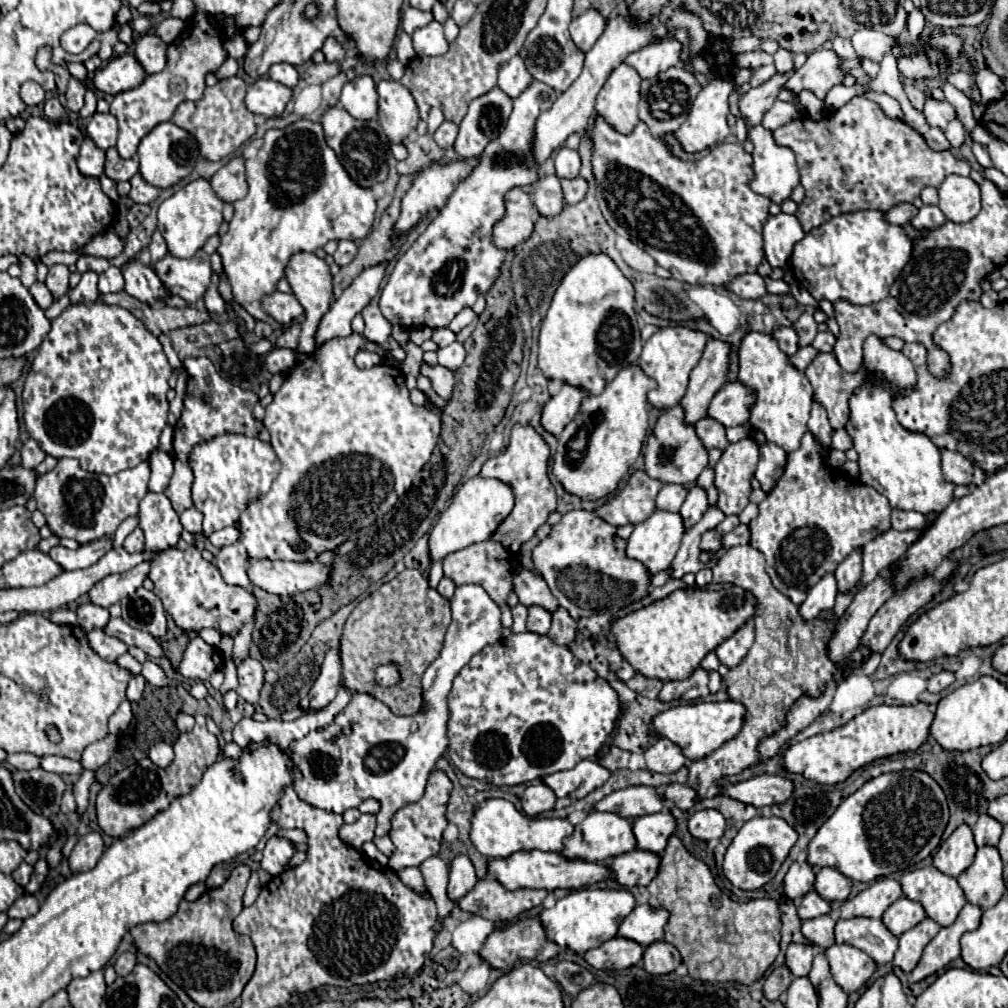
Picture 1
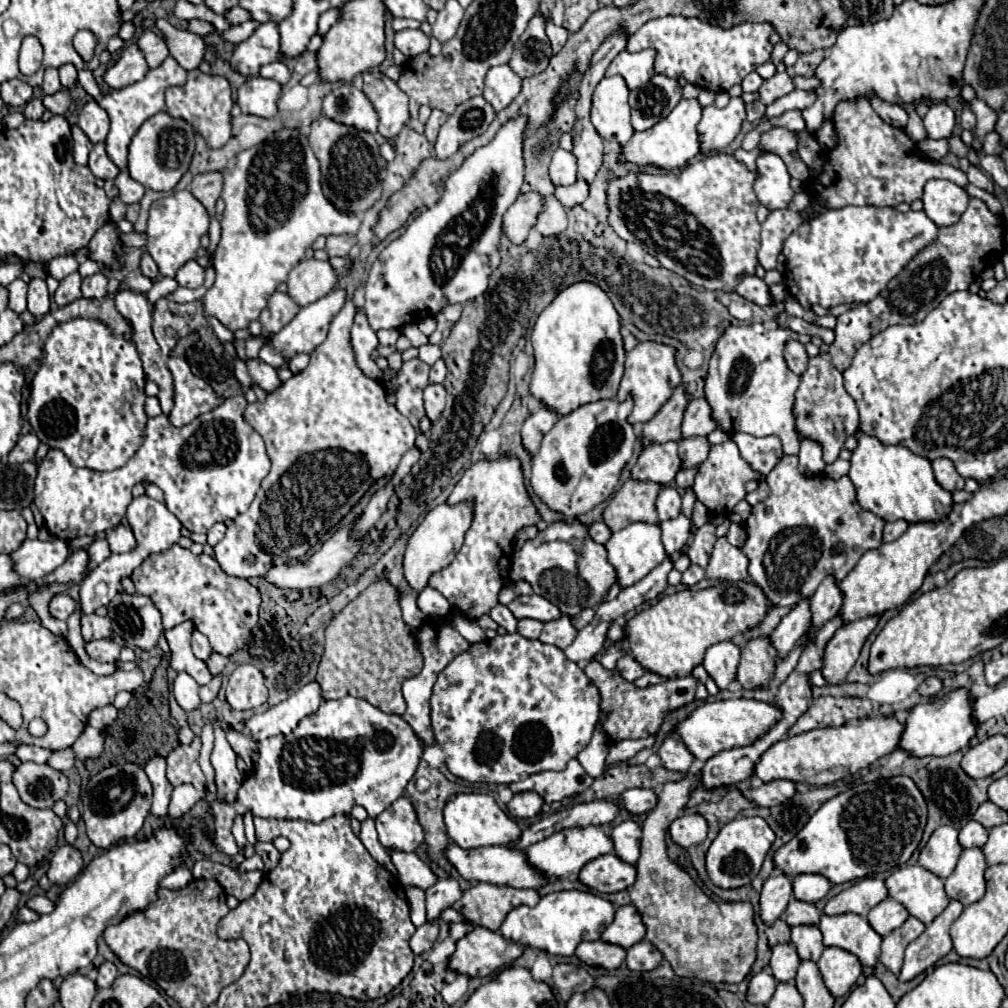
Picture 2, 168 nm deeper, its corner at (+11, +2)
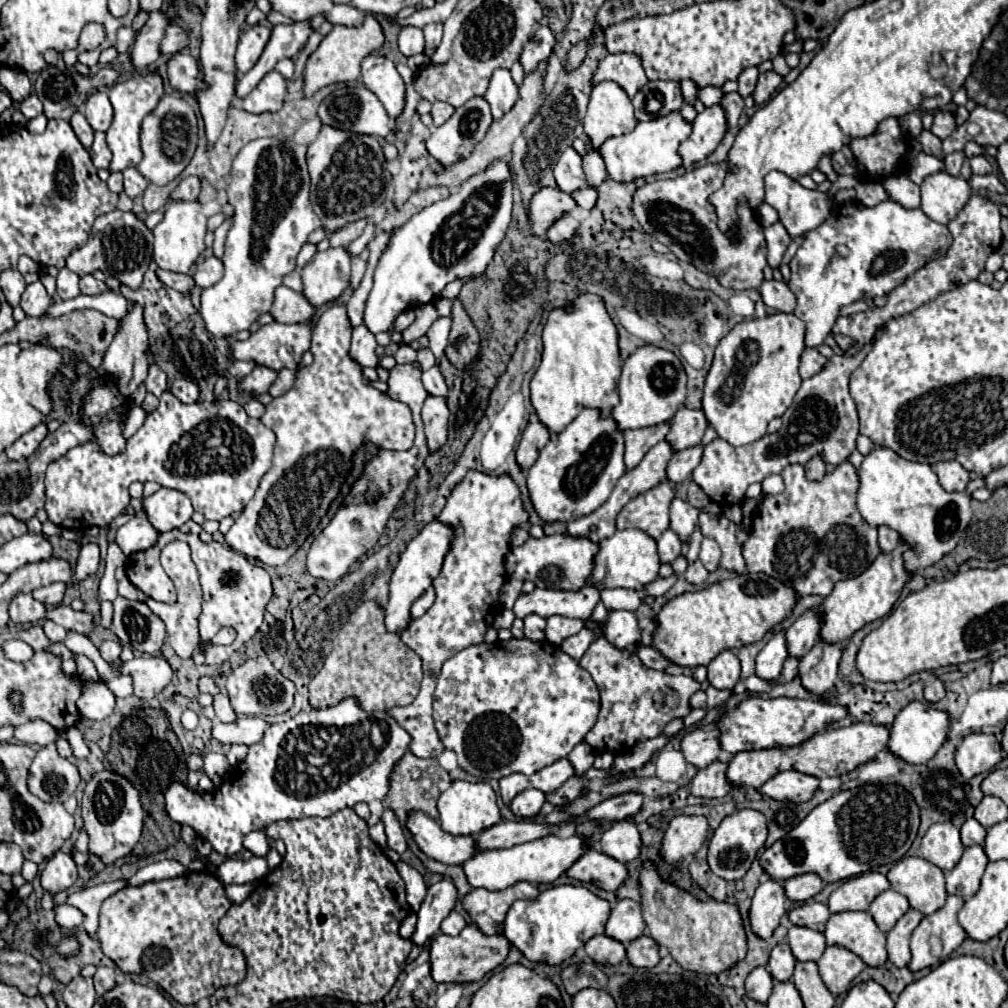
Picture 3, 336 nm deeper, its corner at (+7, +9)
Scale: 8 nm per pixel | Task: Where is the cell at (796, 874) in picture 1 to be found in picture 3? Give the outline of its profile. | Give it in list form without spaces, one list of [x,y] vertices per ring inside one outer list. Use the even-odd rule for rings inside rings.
[[[767,880],[759,884],[751,898],[749,908],[749,924],[753,934],[759,938],[769,938],[773,930],[781,924],[781,918],[785,916],[785,890],[781,882]]]

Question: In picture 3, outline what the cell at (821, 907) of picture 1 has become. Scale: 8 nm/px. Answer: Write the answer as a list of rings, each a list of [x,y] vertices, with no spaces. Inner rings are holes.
[[[807,902],[803,906],[793,908],[791,914],[789,914],[789,920],[795,926],[805,926],[805,928],[823,932],[825,930],[825,922],[829,920],[829,916],[831,916],[831,912],[829,912],[829,908],[825,904]]]

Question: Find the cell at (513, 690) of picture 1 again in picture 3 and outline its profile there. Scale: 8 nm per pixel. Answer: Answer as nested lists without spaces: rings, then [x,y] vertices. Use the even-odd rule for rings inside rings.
[[[527,638],[495,644],[477,644],[461,650],[443,664],[433,694],[433,720],[447,750],[459,756],[459,766],[471,776],[505,778],[509,774],[535,774],[537,770],[565,758],[573,746],[583,742],[599,714],[599,690],[589,672],[577,660],[563,654],[551,642],[531,642]]]

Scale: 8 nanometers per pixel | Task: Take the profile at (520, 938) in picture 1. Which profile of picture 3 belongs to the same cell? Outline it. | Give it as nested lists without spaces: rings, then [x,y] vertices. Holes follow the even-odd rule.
[[[475,924],[465,926],[457,936],[437,934],[431,940],[429,948],[429,964],[431,976],[435,982],[479,982],[487,972],[497,968],[509,954],[509,942],[503,936],[485,936]]]

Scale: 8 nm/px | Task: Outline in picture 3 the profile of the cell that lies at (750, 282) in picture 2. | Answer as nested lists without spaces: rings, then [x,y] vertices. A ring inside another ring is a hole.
[[[765,280],[759,288],[759,294],[763,296],[763,302],[779,312],[793,312],[795,310],[795,294],[789,290],[789,286],[785,282],[777,282],[777,280]]]

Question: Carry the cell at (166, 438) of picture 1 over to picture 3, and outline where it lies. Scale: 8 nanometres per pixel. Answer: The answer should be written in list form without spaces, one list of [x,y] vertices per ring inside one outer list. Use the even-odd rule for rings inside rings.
[[[163,392],[159,398],[159,408],[147,416],[145,424],[129,438],[127,450],[119,456],[101,454],[97,442],[87,442],[69,450],[65,456],[55,460],[47,468],[45,488],[47,500],[45,510],[51,522],[69,530],[85,530],[89,526],[107,526],[113,518],[117,518],[125,506],[129,504],[129,484],[139,480],[153,480],[165,488],[175,488],[185,492],[193,508],[201,512],[207,520],[223,520],[225,516],[233,516],[245,508],[245,504],[253,498],[259,480],[272,466],[273,449],[276,436],[273,430],[261,424],[257,418],[249,418],[241,404],[231,400],[213,400],[213,402],[193,402],[183,404],[171,392]]]

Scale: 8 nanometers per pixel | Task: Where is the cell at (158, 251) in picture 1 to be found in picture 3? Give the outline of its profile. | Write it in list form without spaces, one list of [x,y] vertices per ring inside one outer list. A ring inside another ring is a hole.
[[[157,270],[157,276],[163,284],[167,284],[169,288],[181,292],[181,294],[189,294],[195,288],[195,282],[189,274],[177,274],[177,272],[167,272],[167,270]]]

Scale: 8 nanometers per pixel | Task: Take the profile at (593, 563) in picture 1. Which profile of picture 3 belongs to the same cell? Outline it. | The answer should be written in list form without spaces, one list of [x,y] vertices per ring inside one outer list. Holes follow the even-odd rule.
[[[567,534],[529,538],[525,544],[511,548],[505,556],[505,570],[515,580],[531,580],[537,588],[553,590],[579,590],[593,570],[593,556],[597,554],[597,544],[587,538],[569,538]]]

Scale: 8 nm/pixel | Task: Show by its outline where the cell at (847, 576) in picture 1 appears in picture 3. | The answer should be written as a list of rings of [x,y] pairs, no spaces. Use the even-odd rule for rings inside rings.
[[[815,608],[799,616],[785,632],[785,642],[789,642],[789,656],[793,658],[805,656],[817,644],[819,630],[821,630],[821,618],[817,616]]]

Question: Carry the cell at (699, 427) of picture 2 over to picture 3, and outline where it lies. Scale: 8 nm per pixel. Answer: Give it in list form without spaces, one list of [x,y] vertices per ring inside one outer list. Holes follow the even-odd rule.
[[[681,406],[681,410],[677,410],[677,414],[671,420],[671,428],[669,434],[665,436],[665,442],[669,442],[673,452],[697,446],[701,444],[705,428],[707,420],[701,410],[689,410]]]

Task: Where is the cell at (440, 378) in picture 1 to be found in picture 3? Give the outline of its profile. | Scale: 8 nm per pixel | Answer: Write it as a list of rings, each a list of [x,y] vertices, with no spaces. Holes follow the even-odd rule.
[[[429,396],[423,404],[423,428],[427,436],[429,454],[435,454],[445,442],[447,442],[447,420],[449,420],[449,408],[445,404],[445,398]]]

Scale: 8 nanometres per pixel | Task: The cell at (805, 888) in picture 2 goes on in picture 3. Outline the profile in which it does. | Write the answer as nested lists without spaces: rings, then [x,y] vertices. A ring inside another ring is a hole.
[[[801,874],[801,876],[793,876],[783,882],[785,896],[791,902],[811,900],[821,890],[821,886],[823,886],[823,880],[817,874]]]

